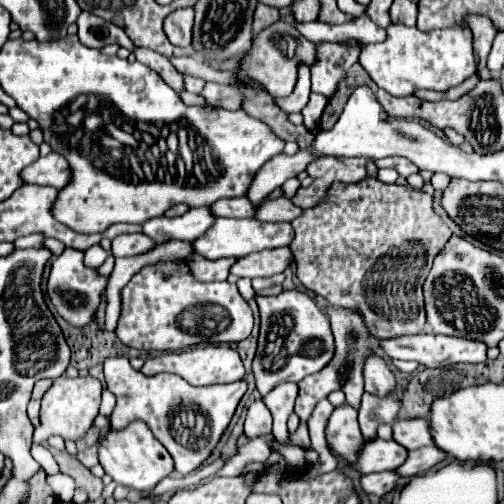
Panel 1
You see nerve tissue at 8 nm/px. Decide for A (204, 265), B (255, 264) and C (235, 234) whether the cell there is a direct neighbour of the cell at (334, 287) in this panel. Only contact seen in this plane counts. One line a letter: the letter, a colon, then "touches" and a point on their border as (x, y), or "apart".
A: apart
B: touches (291, 253)
C: touches (292, 236)

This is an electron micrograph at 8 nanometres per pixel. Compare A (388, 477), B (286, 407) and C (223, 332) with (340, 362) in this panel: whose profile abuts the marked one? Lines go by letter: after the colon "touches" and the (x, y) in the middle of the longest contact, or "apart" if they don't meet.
A: apart
B: touches (296, 398)
C: apart

